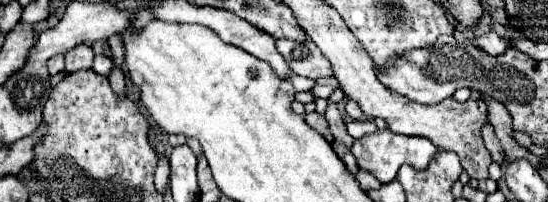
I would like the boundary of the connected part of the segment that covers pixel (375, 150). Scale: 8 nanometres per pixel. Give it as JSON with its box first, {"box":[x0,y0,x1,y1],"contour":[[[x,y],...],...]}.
{"box":[353,127,437,183],"contour":[[[389,127],[383,129],[383,131],[377,131],[377,133],[367,133],[363,135],[361,139],[357,139],[353,143],[353,155],[357,159],[357,165],[361,169],[367,169],[371,171],[381,183],[389,183],[395,179],[397,175],[397,169],[407,163],[411,167],[415,167],[417,171],[423,171],[427,169],[427,165],[431,163],[433,155],[437,155],[437,147],[429,141],[429,139],[423,139],[423,137],[407,137],[407,135],[397,135],[393,133]]]}

